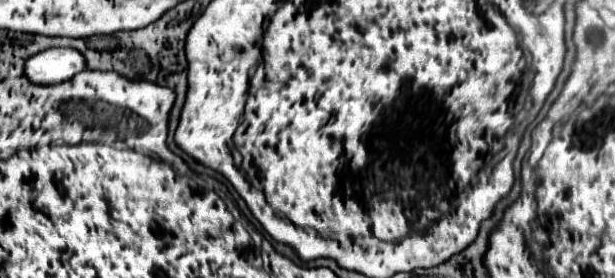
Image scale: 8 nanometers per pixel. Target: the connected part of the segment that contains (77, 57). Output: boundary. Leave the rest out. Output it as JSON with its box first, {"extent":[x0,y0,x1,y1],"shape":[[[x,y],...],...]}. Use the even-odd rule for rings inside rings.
{"extent":[26,48,84,84],"shape":[[[50,48],[26,62],[26,76],[36,84],[64,82],[84,70],[84,56],[74,48]]]}

